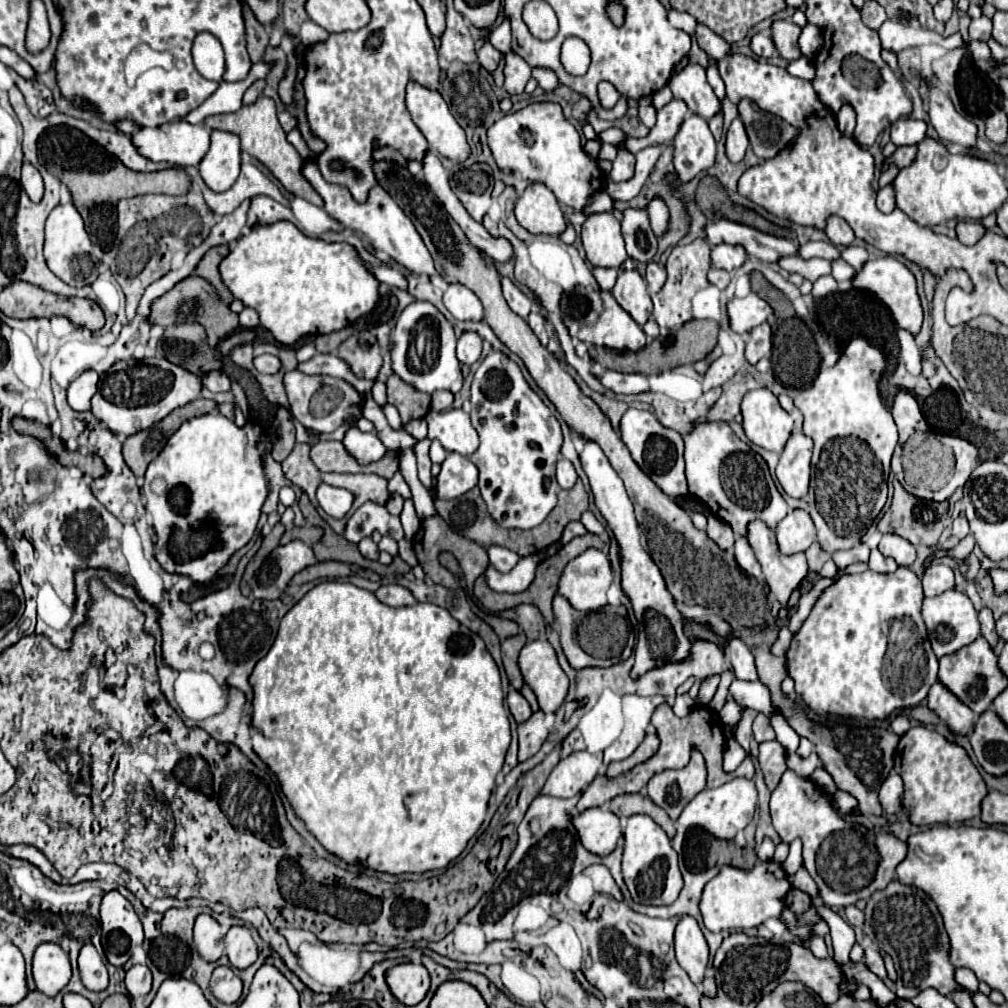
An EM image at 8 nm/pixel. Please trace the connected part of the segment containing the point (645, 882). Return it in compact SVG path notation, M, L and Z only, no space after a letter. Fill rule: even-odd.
M635 814L629 818L623 836L623 880L629 888L631 898L637 904L645 906L663 906L675 902L683 888L683 878L677 866L677 852L671 848L671 842L663 828L657 826L649 816Z

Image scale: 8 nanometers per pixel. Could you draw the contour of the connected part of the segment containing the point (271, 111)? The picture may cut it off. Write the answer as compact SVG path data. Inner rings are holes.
M259 98L255 104L251 106L243 106L241 110L233 112L233 114L217 114L217 116L209 116L205 118L205 124L209 128L215 130L223 130L223 132L231 132L237 134L241 138L241 150L249 152L253 158L257 158L259 162L263 162L271 174L285 186L287 192L291 192L293 196L301 196L307 202L323 208L323 198L319 198L319 194L313 190L313 186L309 184L309 180L303 176L301 168L303 168L303 158L297 154L297 150L287 142L283 128L279 126L277 120L277 112L275 112L275 102L271 98Z

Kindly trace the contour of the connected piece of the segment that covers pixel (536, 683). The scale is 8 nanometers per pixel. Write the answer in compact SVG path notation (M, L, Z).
M545 638L527 642L519 654L519 668L525 684L535 692L539 708L545 714L555 712L567 696L569 678L561 670L553 646Z

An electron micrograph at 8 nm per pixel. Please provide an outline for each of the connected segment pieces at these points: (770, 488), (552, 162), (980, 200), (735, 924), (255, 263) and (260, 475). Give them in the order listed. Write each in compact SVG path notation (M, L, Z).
M727 422L695 424L693 430L685 434L685 464L691 495L703 500L711 513L725 520L739 536L747 536L747 528L753 520L763 520L775 530L777 522L789 510L769 476L765 460L739 440Z
M535 102L523 110L509 112L487 130L487 144L489 144L493 158L501 172L519 172L523 178L527 178L531 182L541 182L541 184L549 186L563 206L571 206L575 210L583 210L587 206L589 198L595 196L597 192L601 192L605 186L605 172L601 170L597 160L593 160L585 152L585 148L581 146L579 140L581 140L579 132L565 120L563 110L557 102Z
M927 136L917 146L917 156L911 166L899 170L893 180L897 208L913 222L933 228L947 220L981 220L995 212L1007 200L1007 186L997 166L971 154L951 154L947 144Z
M773 860L763 862L763 864L759 862L749 872L725 866L703 890L703 896L699 902L699 910L703 914L703 924L711 932L759 926L767 918L781 914L781 910L785 906L781 902L781 898L787 894L787 890L789 890L787 874L783 872L781 864L777 864Z
M285 220L275 224L255 224L251 232L241 236L235 242L235 248L231 248L231 252L221 260L219 274L233 298L255 308L261 326L265 326L275 340L285 346L295 344L305 334L329 334L345 328L349 322L371 312L379 298L379 282L349 244L327 244L319 238L303 236L295 224Z
M223 414L195 416L183 422L181 428L167 440L161 454L149 464L143 486L147 492L147 485L150 487L154 477L163 488L167 486L163 494L149 496L149 504L145 504L157 536L155 560L165 572L183 574L193 582L207 584L229 562L229 558L253 538L261 516L261 506L269 496L269 484L263 472L263 452L267 452L275 440L277 434L271 434L259 422L245 422L245 426L239 428Z

